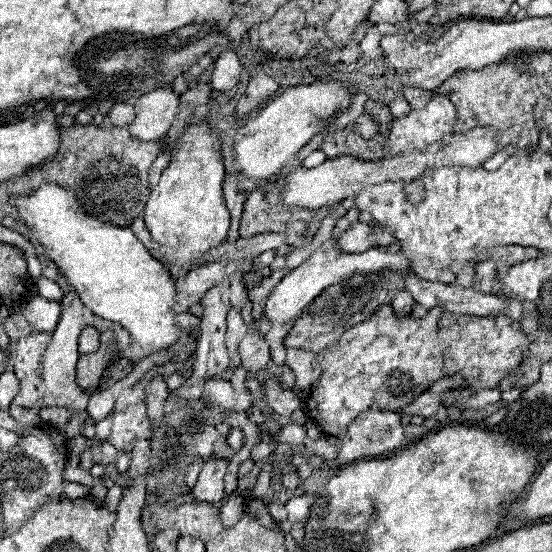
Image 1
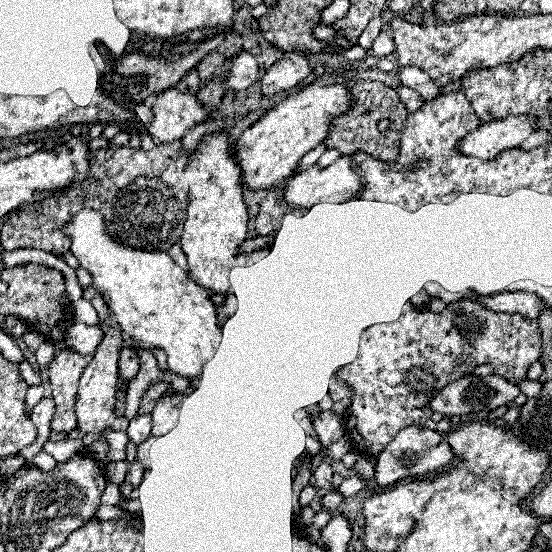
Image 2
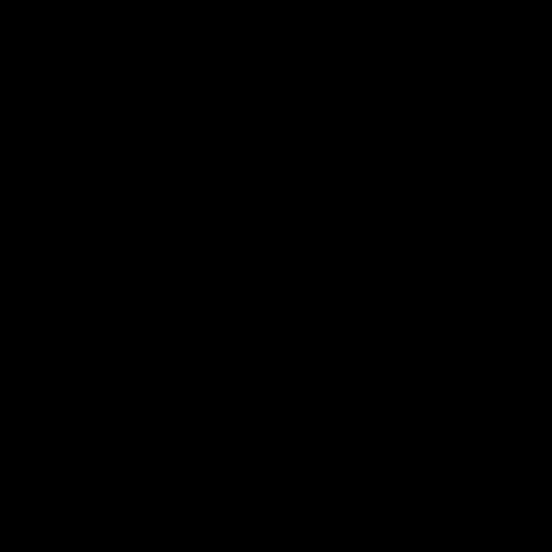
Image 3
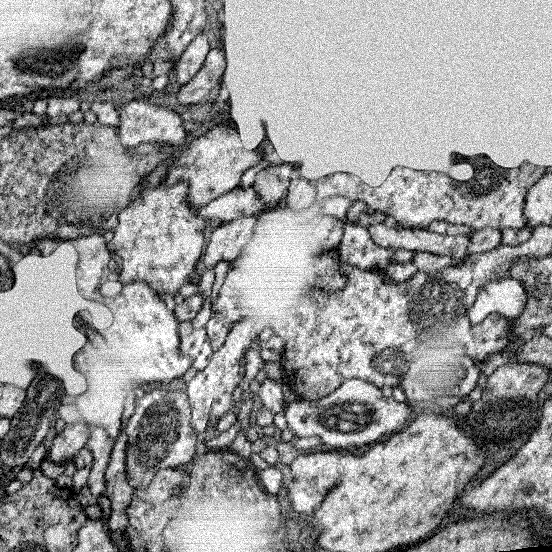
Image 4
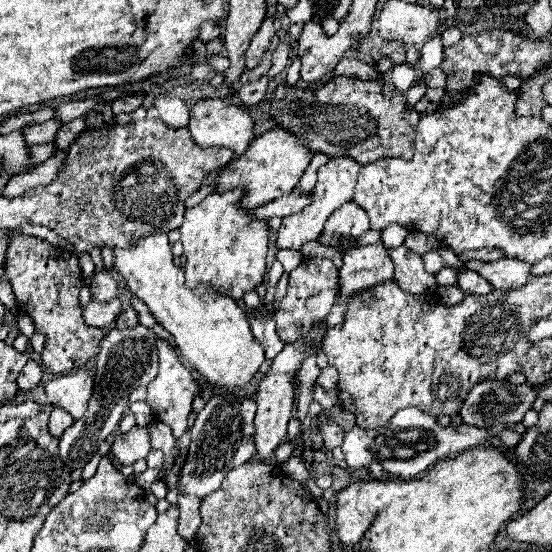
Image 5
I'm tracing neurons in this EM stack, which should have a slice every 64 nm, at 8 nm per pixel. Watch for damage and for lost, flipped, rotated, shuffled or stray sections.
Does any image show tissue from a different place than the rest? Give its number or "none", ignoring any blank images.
none

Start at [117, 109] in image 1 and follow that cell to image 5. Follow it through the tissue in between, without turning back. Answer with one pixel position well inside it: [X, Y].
[174, 113]

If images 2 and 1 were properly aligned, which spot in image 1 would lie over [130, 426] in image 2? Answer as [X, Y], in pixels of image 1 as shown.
[91, 402]

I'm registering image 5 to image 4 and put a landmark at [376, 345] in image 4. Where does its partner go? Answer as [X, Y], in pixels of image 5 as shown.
[430, 372]

